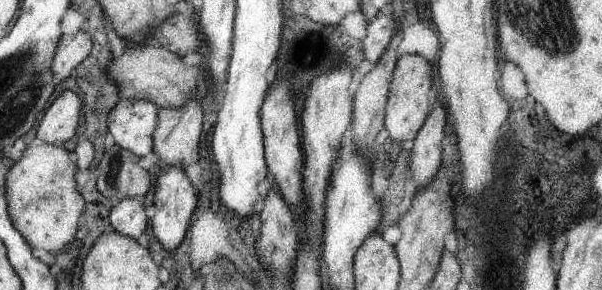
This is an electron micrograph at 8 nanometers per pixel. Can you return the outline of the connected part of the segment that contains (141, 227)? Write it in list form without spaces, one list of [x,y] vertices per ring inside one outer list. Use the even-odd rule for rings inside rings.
[[[138,198],[120,200],[120,203],[110,210],[108,219],[116,232],[134,239],[144,238],[144,231],[150,223],[144,204]]]

